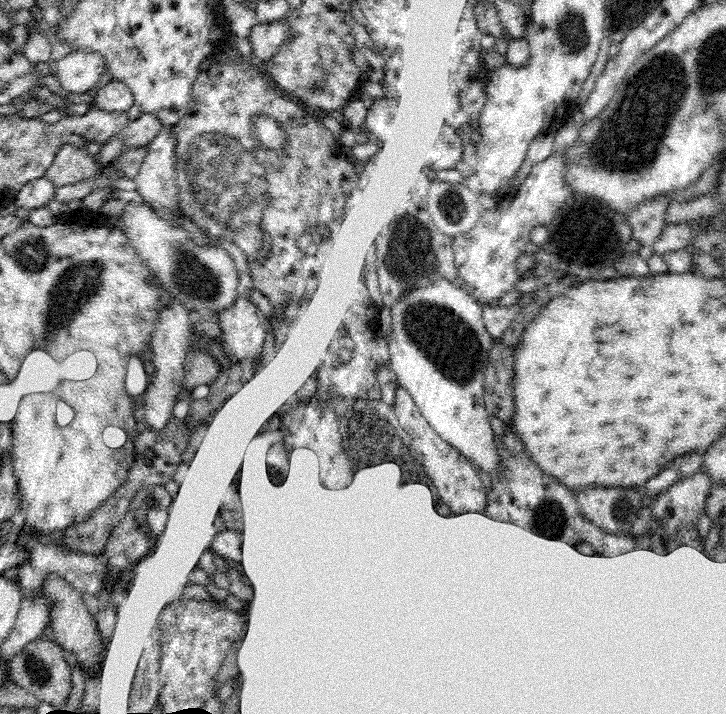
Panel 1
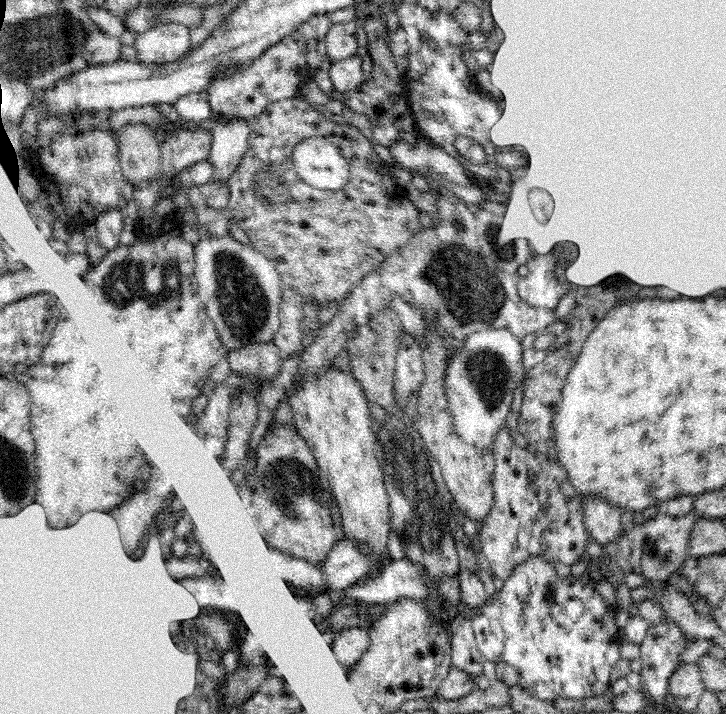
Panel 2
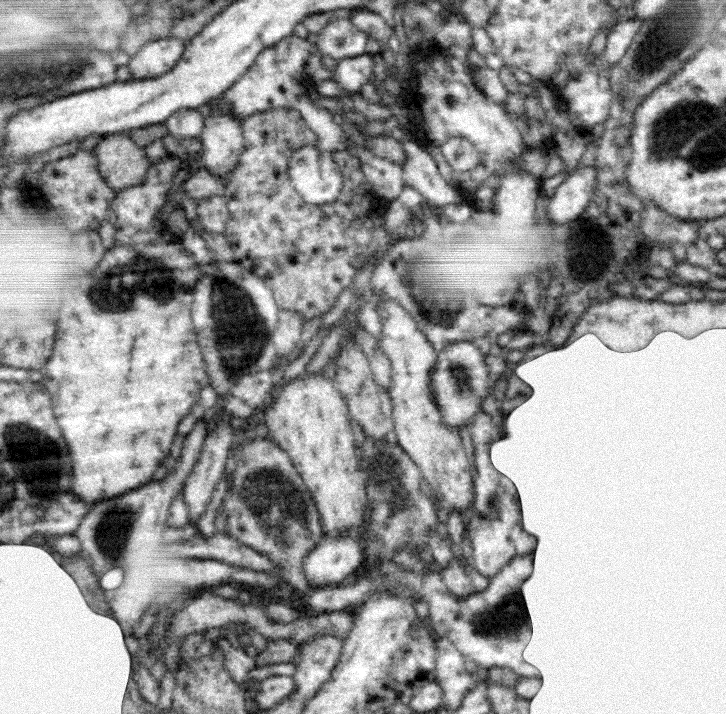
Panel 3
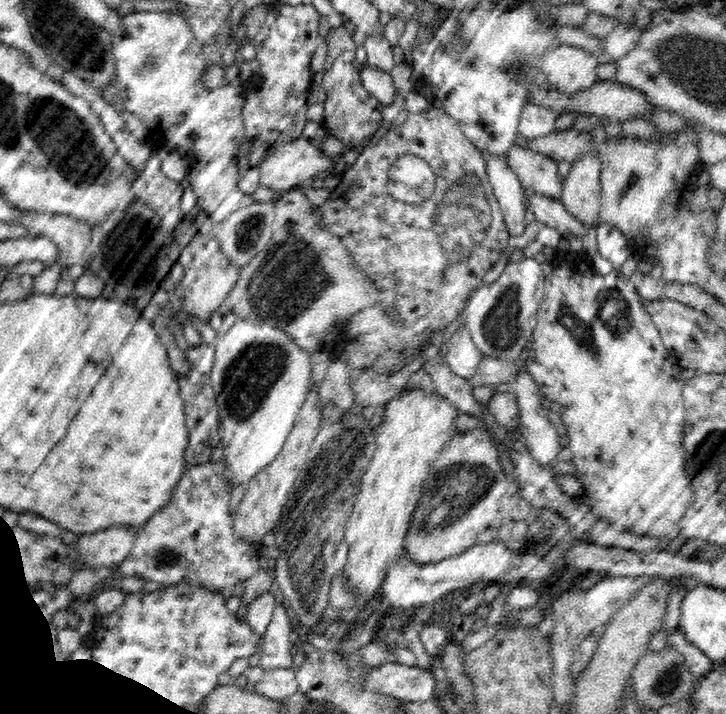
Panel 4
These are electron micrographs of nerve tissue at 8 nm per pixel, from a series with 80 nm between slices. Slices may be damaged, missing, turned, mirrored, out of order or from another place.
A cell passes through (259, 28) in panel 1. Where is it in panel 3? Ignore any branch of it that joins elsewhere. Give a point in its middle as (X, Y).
(351, 74)

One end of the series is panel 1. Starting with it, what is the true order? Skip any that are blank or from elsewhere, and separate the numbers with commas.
1, 4, 2, 3

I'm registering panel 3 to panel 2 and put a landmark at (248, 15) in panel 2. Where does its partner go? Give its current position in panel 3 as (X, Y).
(236, 21)

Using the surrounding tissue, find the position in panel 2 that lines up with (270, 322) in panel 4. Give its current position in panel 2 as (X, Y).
(479, 321)

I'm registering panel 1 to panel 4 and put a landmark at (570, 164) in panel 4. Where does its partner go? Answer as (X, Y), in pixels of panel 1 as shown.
(85, 138)

